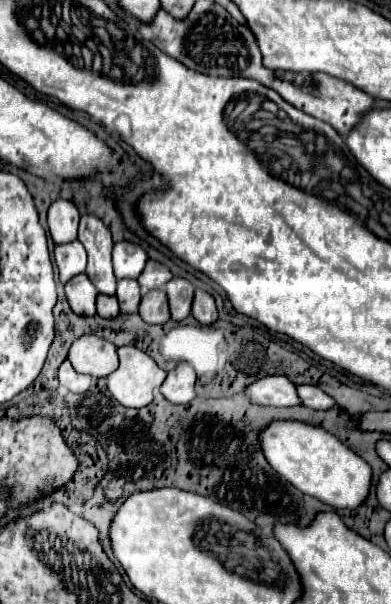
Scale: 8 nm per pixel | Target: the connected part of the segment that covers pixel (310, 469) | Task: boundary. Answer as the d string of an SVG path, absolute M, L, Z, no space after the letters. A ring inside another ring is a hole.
M294 420L272 422L272 426L268 426L268 430L264 430L262 434L262 446L270 466L282 478L292 482L292 486L296 486L300 492L314 496L332 508L356 510L366 502L370 494L370 464L322 428Z

